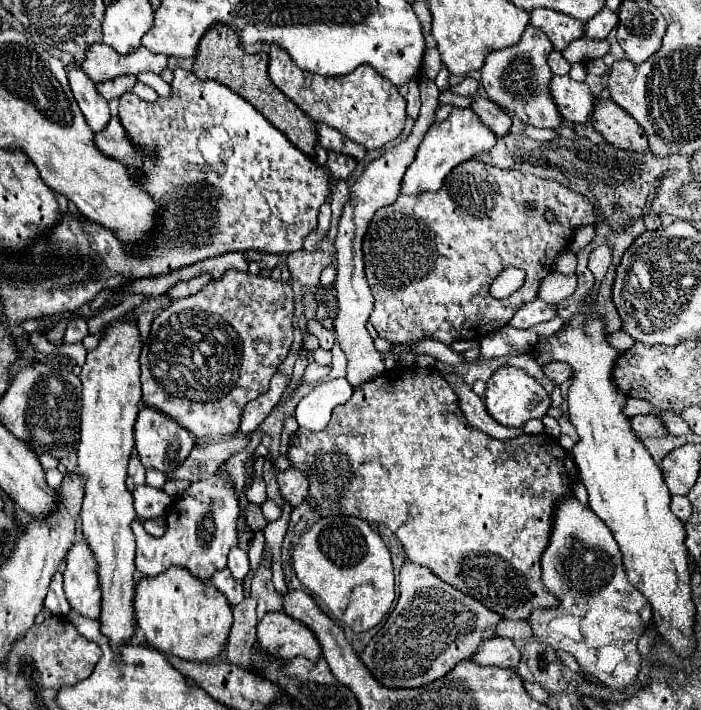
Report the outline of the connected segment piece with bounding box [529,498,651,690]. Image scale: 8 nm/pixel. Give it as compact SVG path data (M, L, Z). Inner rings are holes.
M565 498L555 510L555 522L551 542L541 558L545 588L559 598L559 606L553 610L533 610L529 624L541 642L555 650L571 654L579 666L615 690L625 690L637 682L641 668L641 654L637 652L637 640L651 624L651 606L647 598L629 584L621 562L619 546L609 528L595 516L591 508L583 508L577 498ZM615 644L625 650L625 660L613 672L593 670L595 648Z

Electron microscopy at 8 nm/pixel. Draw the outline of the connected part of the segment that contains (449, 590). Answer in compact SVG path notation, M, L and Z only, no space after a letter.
M405 560L401 566L401 594L397 606L387 616L383 628L371 638L367 648L361 654L363 664L371 670L371 674L385 686L391 688L419 688L429 684L441 676L445 676L455 664L473 656L481 640L495 636L495 626L499 624L501 616L477 602L475 598L459 592L451 584L443 582L425 566Z

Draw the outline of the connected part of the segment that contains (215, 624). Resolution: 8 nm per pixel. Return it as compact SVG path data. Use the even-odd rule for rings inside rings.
M179 566L169 568L165 574L159 574L157 578L143 576L137 582L135 616L137 616L137 626L143 630L147 642L153 648L157 648L159 652L165 652L165 654L185 658L185 660L209 660L209 658L219 656L227 646L229 630L233 624L231 604L227 602L227 598L223 598L223 594L217 588L213 588L211 582L201 582L199 578L195 578L193 574L189 574L187 570L183 570Z

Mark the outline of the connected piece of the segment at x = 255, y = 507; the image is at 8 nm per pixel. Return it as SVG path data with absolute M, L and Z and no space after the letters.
M249 502L249 504L247 504L247 510L245 510L245 516L247 516L247 524L249 524L251 530L263 530L263 528L269 524L269 522L265 520L259 504Z

